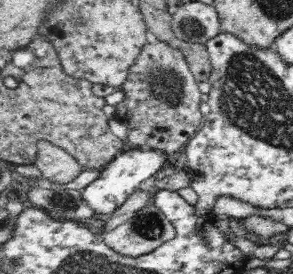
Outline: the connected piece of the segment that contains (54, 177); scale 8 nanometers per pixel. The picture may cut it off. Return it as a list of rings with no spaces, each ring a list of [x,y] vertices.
[[[41,140],[36,145],[36,159],[32,163],[40,175],[51,183],[69,183],[82,172],[80,165],[63,148]]]

